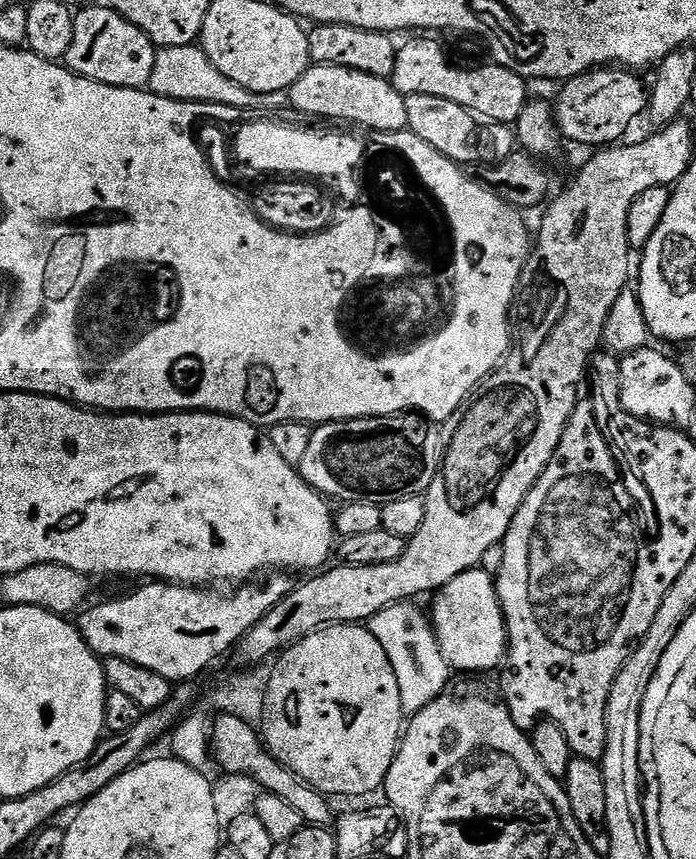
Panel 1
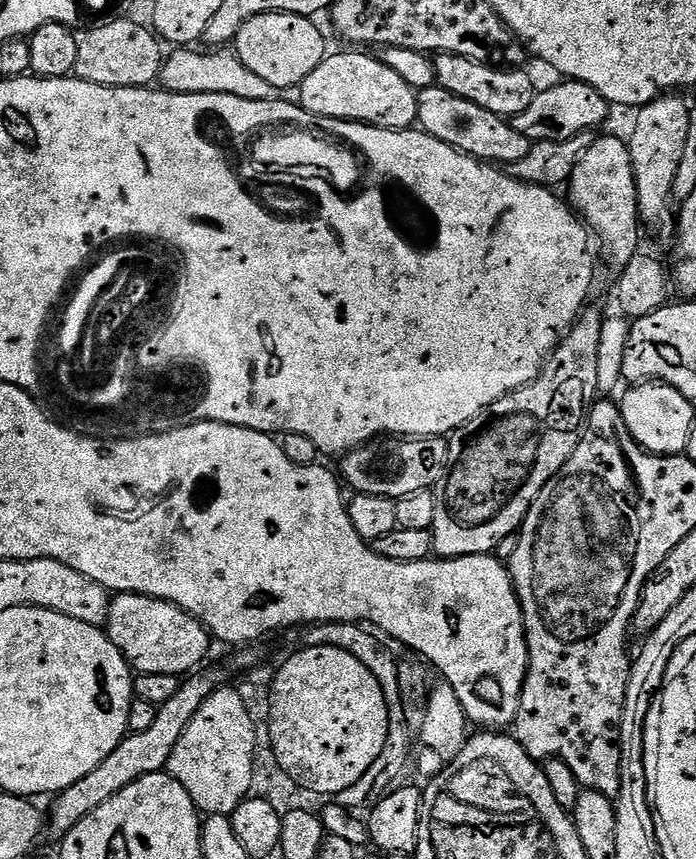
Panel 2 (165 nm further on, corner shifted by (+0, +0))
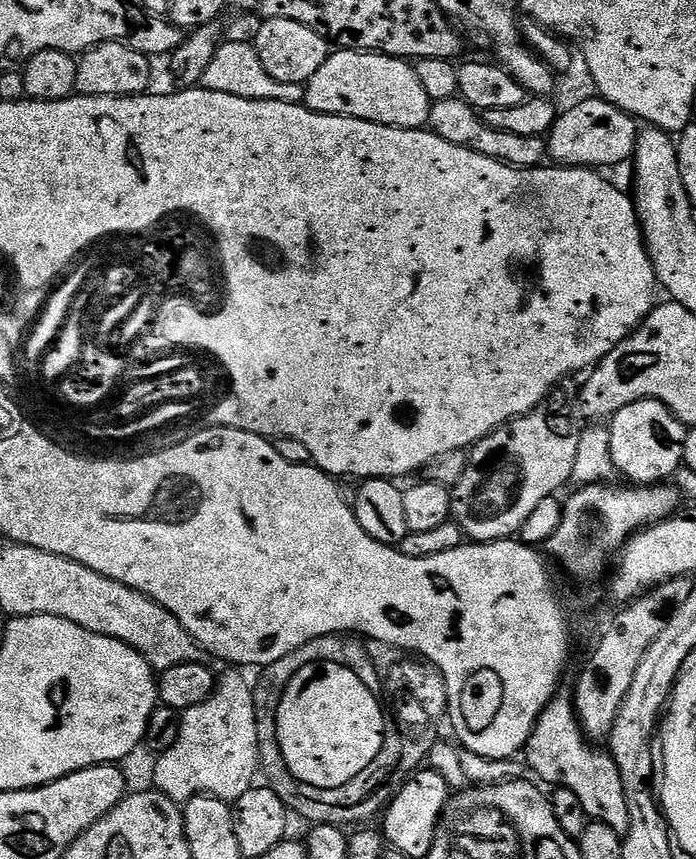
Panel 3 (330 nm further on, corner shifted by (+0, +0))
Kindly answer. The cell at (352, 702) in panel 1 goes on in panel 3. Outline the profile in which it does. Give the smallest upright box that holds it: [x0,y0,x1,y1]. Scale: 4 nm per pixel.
[274,662,386,788]

